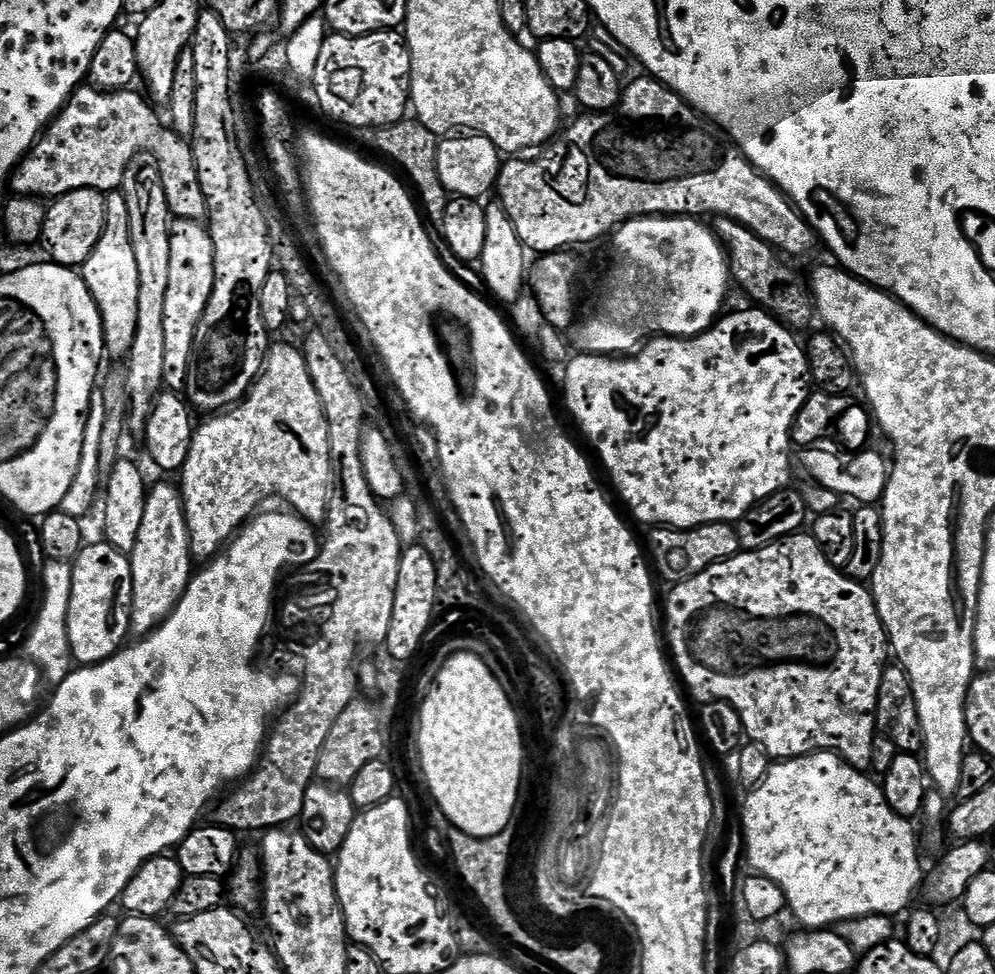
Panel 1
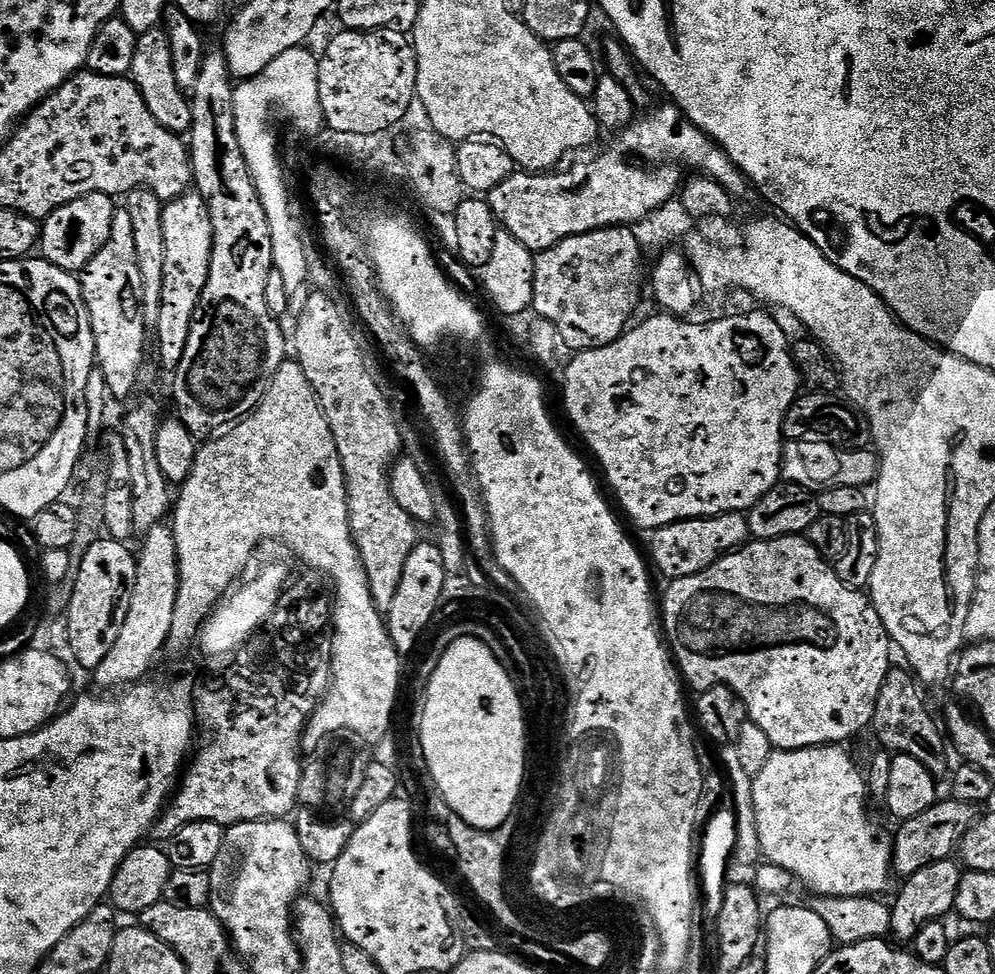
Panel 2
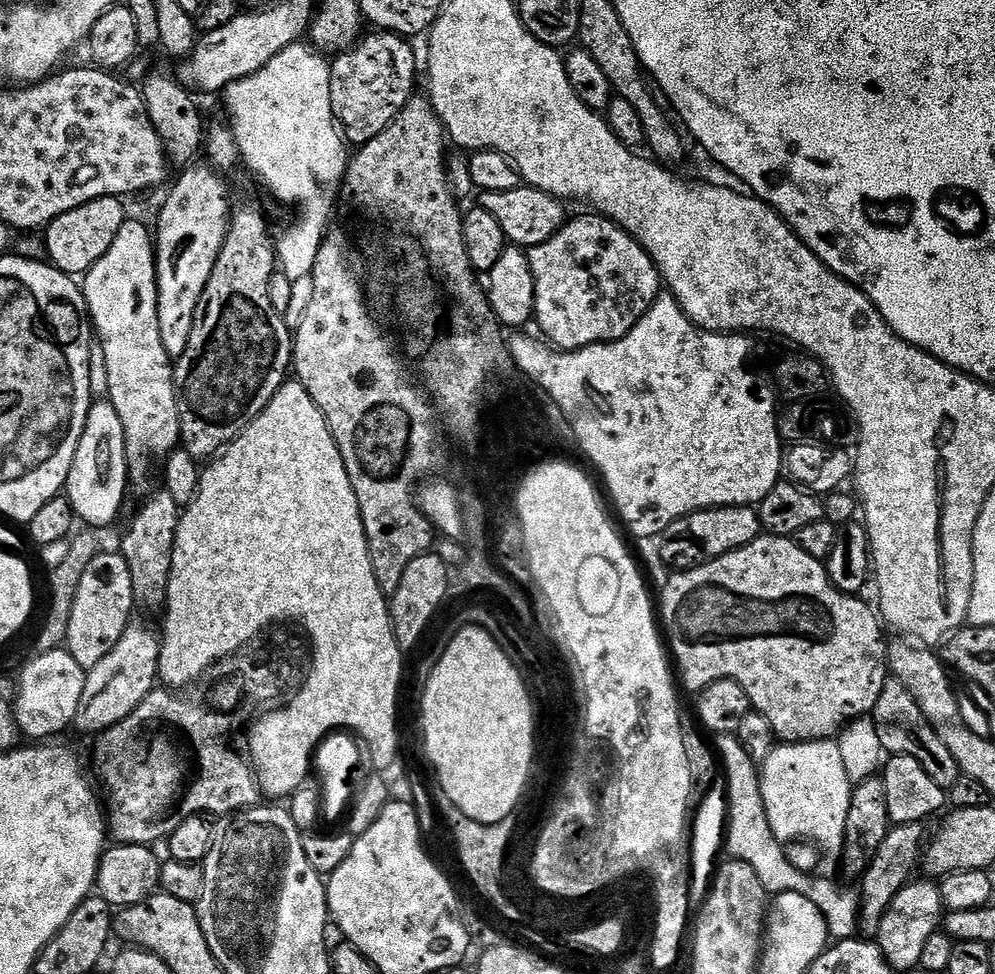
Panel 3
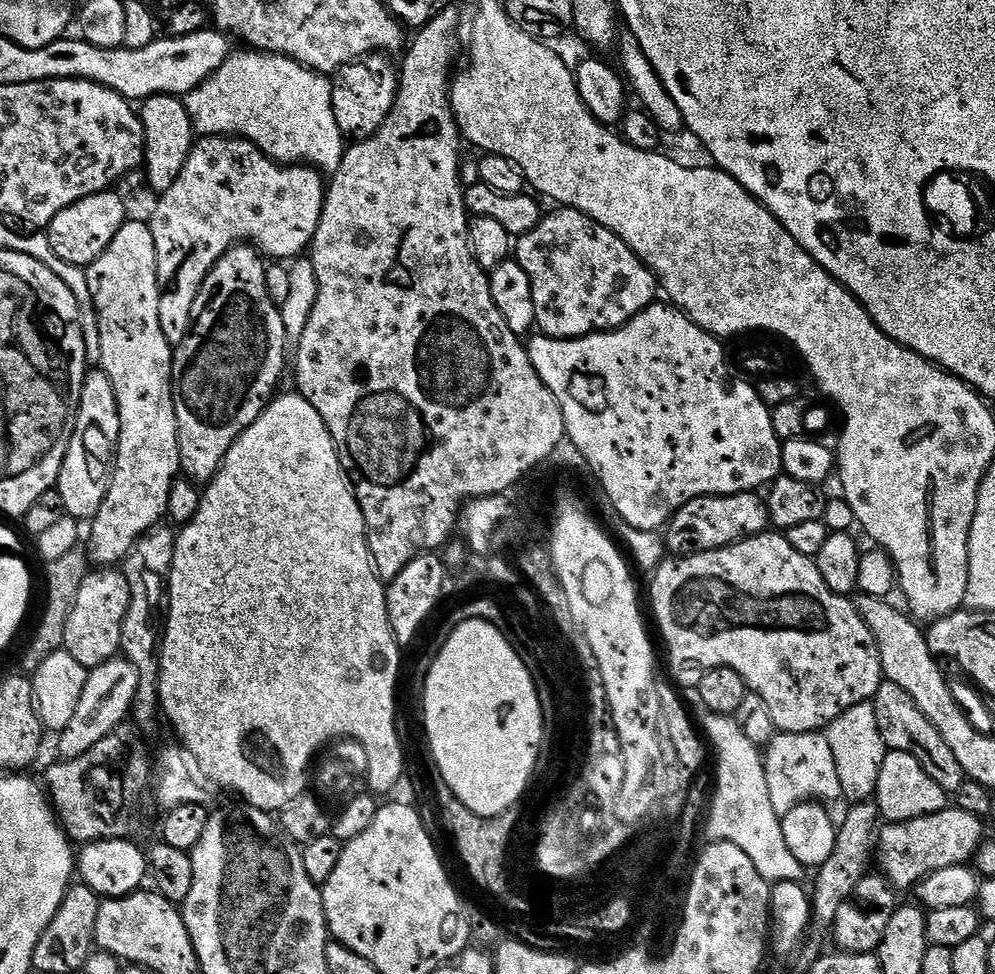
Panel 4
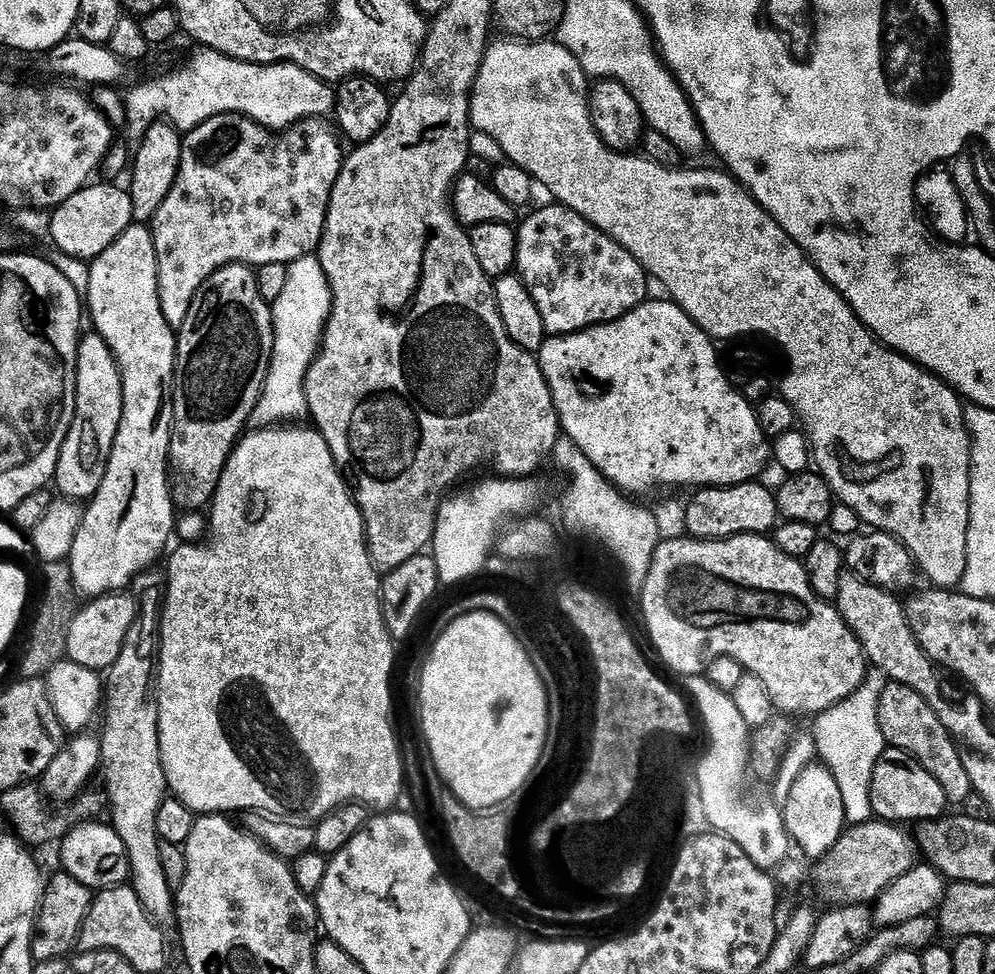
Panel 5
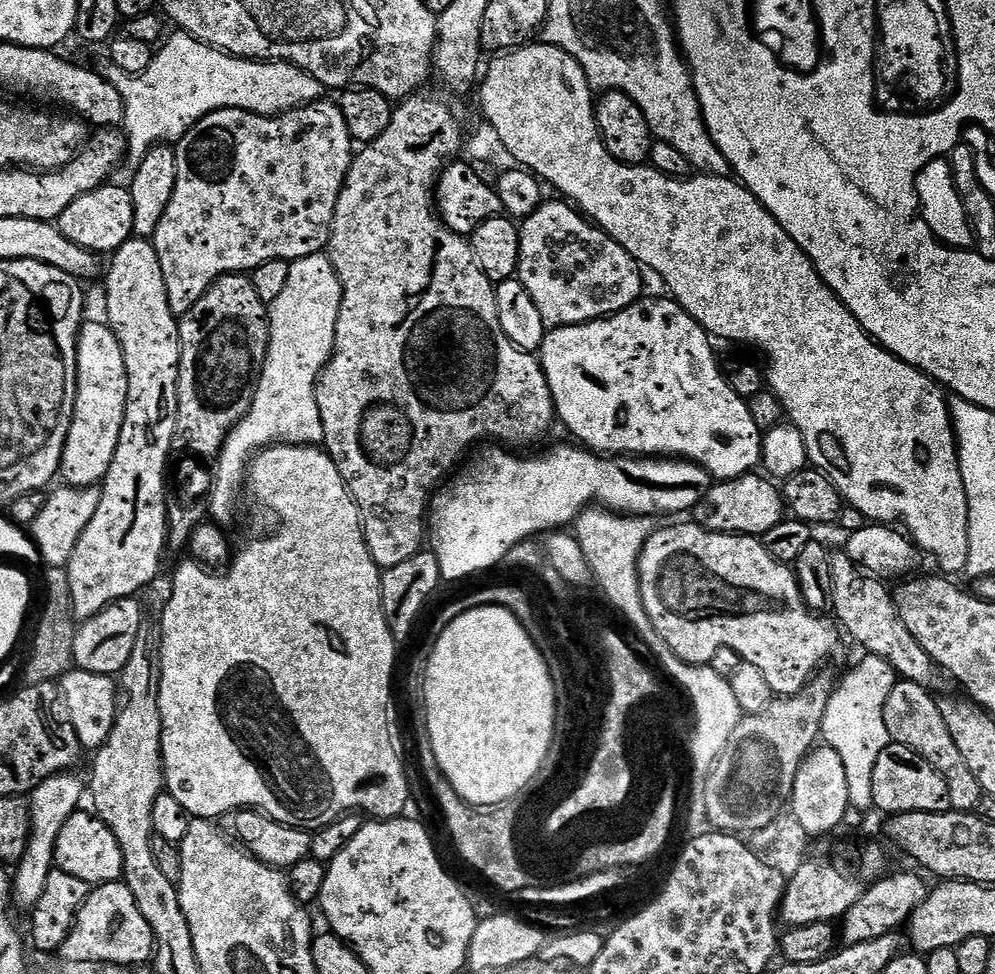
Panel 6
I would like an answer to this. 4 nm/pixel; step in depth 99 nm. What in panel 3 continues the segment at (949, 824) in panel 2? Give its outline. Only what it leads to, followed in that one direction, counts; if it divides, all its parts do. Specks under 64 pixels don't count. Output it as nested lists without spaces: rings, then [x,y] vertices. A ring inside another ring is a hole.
[[[923,823],[919,824],[898,824],[888,829],[886,838],[882,842],[882,846],[878,846],[878,850],[874,854],[874,858],[868,863],[868,868],[864,871],[862,879],[859,881],[858,895],[860,897],[860,926],[859,931],[865,937],[875,937],[878,926],[882,922],[882,918],[886,914],[886,910],[890,906],[890,902],[894,902],[894,894],[898,894],[898,890],[902,890],[905,884],[913,879],[914,873],[917,871],[918,861],[921,859],[922,853],[926,847],[926,832],[924,836]]]

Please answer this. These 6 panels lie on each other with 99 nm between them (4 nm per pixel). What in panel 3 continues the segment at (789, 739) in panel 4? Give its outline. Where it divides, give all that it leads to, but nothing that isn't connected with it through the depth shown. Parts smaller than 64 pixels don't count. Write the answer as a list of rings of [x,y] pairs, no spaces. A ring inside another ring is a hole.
[[[835,739],[780,742],[758,768],[766,822],[781,842],[807,842],[823,855],[839,857],[844,851],[846,814],[854,782],[846,774],[842,750]]]

